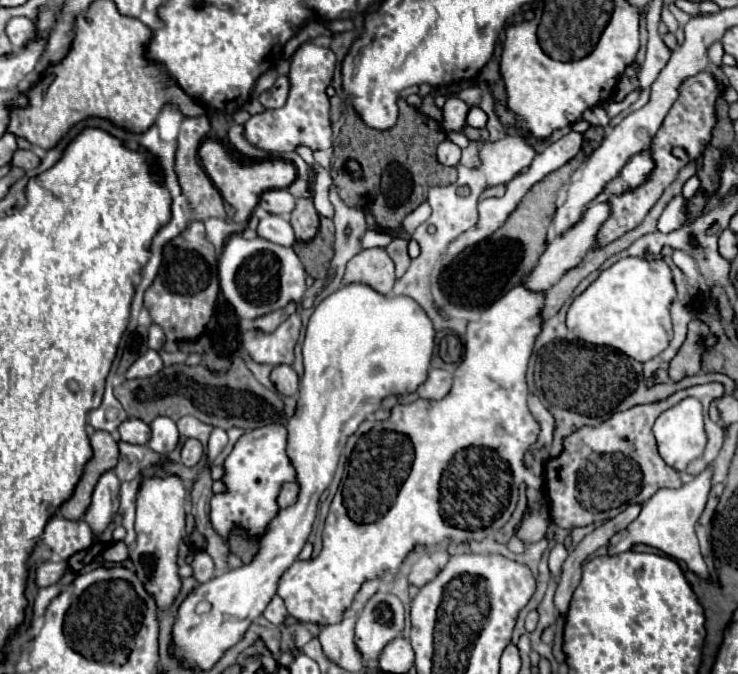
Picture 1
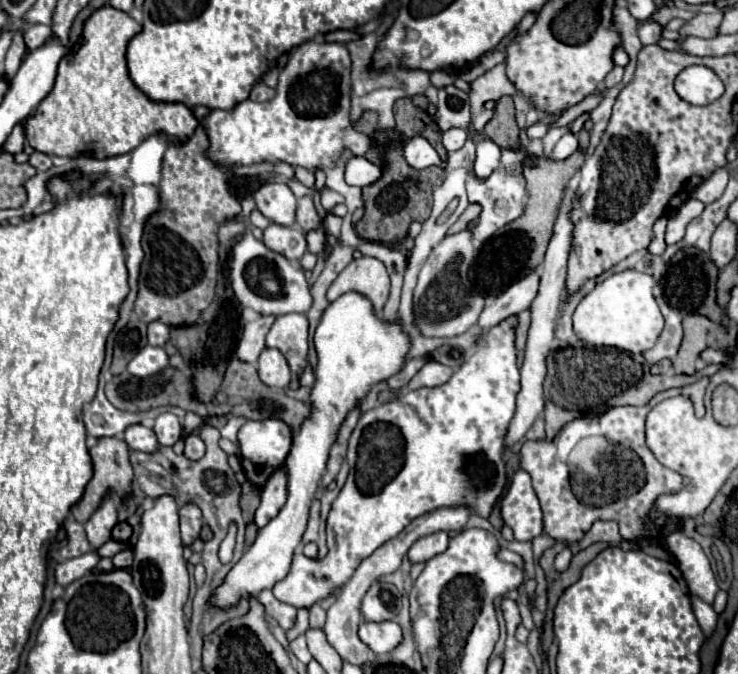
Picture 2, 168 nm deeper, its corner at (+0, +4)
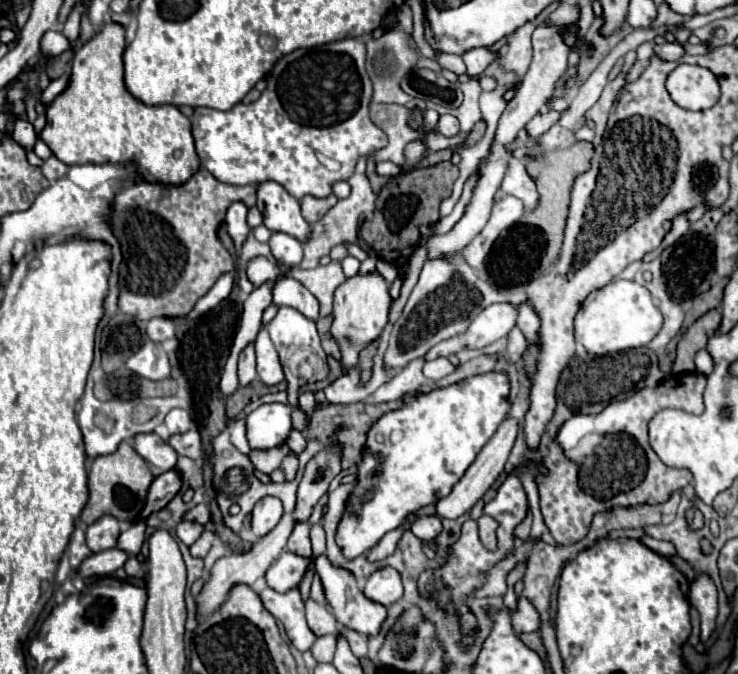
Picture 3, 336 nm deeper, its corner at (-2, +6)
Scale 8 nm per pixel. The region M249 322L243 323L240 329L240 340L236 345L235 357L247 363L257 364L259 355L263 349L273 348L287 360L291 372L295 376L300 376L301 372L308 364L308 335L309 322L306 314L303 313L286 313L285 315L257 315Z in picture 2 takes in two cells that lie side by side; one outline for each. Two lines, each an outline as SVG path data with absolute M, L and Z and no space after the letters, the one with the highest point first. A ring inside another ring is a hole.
M306 314L278 315L266 337L266 348L273 348L287 360L291 372L300 376L308 364L309 322Z
M257 315L240 329L240 340L236 345L235 357L247 363L257 364L259 355L266 349L267 333L271 330L276 316Z

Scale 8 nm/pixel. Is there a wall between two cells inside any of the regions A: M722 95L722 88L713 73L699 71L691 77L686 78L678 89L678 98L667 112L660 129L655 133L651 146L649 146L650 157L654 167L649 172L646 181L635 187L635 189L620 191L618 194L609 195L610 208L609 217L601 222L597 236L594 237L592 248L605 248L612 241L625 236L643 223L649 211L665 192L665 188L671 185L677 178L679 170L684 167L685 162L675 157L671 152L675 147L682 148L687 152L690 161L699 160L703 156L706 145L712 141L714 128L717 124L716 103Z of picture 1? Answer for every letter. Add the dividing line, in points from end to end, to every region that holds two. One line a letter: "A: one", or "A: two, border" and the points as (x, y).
A: one

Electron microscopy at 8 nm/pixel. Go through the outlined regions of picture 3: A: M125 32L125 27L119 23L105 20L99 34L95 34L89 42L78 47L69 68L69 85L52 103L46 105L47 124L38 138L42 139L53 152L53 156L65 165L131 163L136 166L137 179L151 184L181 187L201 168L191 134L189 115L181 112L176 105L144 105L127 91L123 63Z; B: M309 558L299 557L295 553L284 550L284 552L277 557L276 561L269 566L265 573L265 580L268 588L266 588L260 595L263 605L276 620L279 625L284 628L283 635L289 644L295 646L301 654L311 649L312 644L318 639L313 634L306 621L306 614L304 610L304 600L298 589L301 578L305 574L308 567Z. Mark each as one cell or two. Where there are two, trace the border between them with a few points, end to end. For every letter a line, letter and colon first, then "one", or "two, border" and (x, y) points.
A: one
B: two, border (268, 588), (278, 592), (284, 592), (293, 587), (297, 588)

